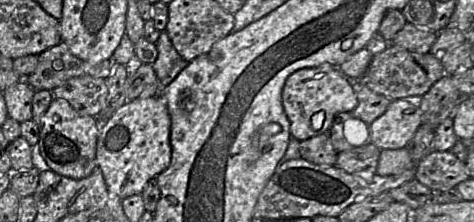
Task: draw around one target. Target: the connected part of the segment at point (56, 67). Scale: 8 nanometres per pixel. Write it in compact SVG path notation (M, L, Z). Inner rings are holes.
M62 41L38 55L38 64L33 73L20 77L26 77L26 82L34 90L53 90L76 76L91 75L107 79L116 64L113 56L90 64L73 55Z

